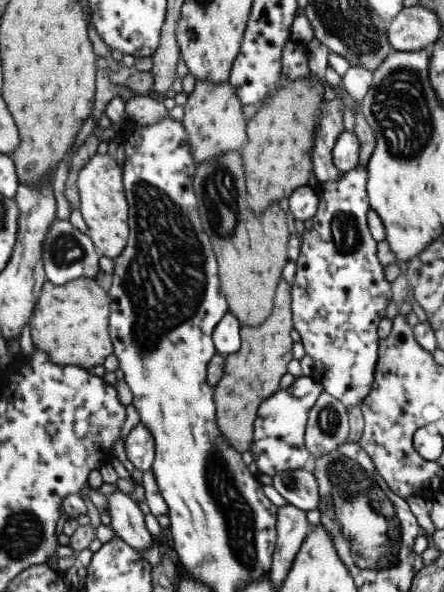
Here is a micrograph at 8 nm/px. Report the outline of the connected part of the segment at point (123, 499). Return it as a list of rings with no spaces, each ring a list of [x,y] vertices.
[[[121,491],[113,492],[107,497],[110,526],[117,536],[143,556],[142,551],[153,547],[156,542],[145,526],[145,514],[135,500]]]

